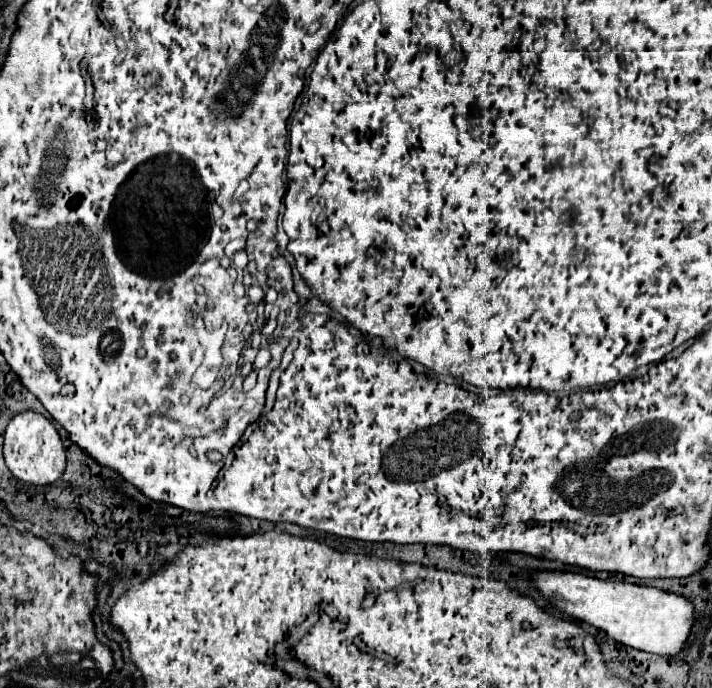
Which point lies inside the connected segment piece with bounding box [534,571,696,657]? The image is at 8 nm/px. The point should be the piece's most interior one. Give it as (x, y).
(650, 620)

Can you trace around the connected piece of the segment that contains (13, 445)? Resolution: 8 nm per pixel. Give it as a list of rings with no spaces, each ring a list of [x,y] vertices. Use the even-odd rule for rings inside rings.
[[[24,411],[16,415],[6,429],[4,459],[16,479],[32,485],[48,485],[50,481],[60,479],[64,469],[62,463],[66,463],[66,451],[62,447],[56,427],[46,417],[32,411]]]

